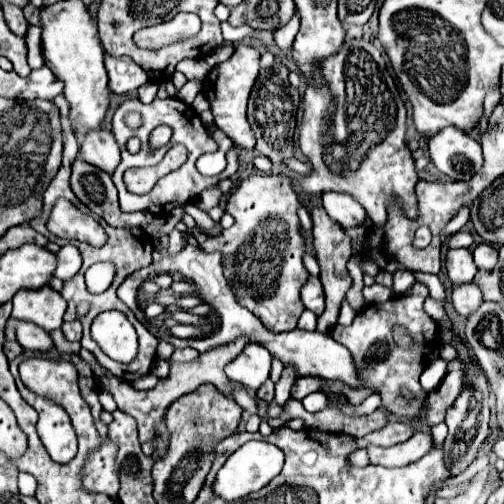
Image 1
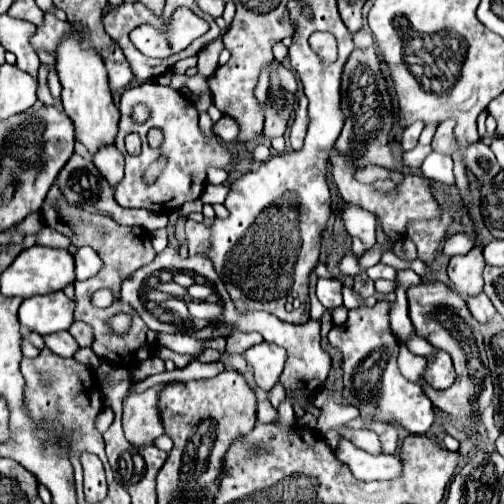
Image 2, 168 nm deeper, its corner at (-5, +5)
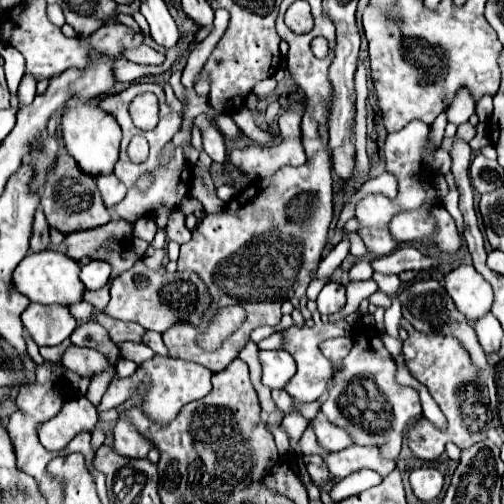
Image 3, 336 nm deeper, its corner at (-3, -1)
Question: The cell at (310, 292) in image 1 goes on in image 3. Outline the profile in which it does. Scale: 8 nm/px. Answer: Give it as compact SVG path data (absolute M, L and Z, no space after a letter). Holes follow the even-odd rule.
M329 281L319 297L317 297L317 309L321 315L331 315L337 313L345 305L345 287L337 281Z

